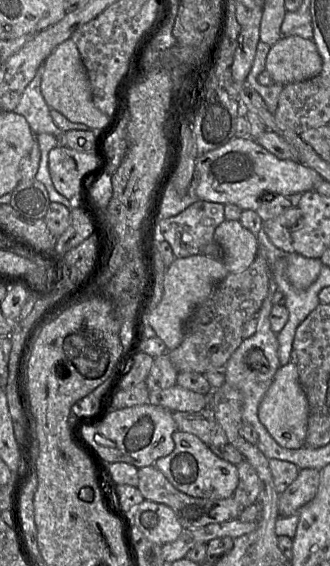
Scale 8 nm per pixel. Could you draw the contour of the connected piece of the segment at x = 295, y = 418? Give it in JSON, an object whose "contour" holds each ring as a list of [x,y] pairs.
{"contour":[[[289,361],[275,373],[270,387],[259,404],[258,418],[280,446],[299,449],[305,444],[308,415],[308,400],[299,382],[298,369]]]}

